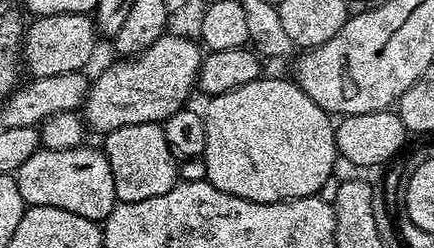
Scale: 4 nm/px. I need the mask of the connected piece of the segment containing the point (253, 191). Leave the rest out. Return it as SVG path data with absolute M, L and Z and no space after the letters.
M260 76L258 81L245 83L245 87L237 87L233 91L225 91L225 95L217 95L210 98L205 108L205 151L201 158L201 164L207 168L206 180L210 181L213 187L225 191L229 195L237 195L241 199L249 199L257 203L277 203L278 201L295 201L298 197L313 197L320 192L319 188L331 177L337 162L337 150L335 148L335 125L332 114L326 113L321 106L313 103L309 95L294 80L282 81L279 77Z

